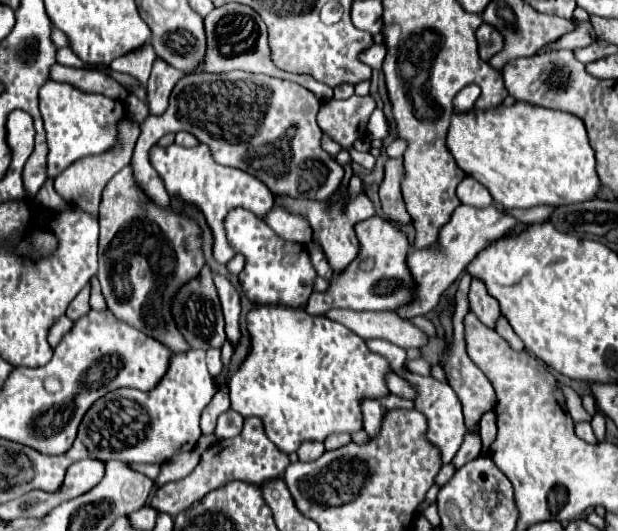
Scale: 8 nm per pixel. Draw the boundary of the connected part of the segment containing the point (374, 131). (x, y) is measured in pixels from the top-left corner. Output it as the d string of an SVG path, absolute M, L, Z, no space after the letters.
M381 110L381 114L371 114L371 120L369 120L367 130L377 140L383 140L383 138L389 136L391 128L389 128L389 120L387 120L387 116L385 116L383 110Z

